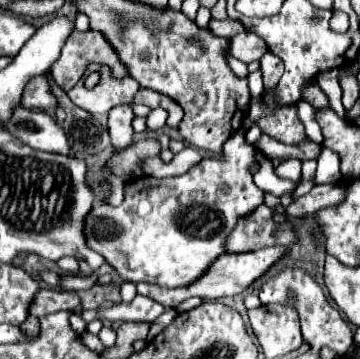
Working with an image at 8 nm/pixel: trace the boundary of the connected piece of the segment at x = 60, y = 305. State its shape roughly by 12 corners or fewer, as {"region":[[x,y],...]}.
{"region":[[42,287],[30,303],[41,318],[62,309],[78,309],[74,291]]}

